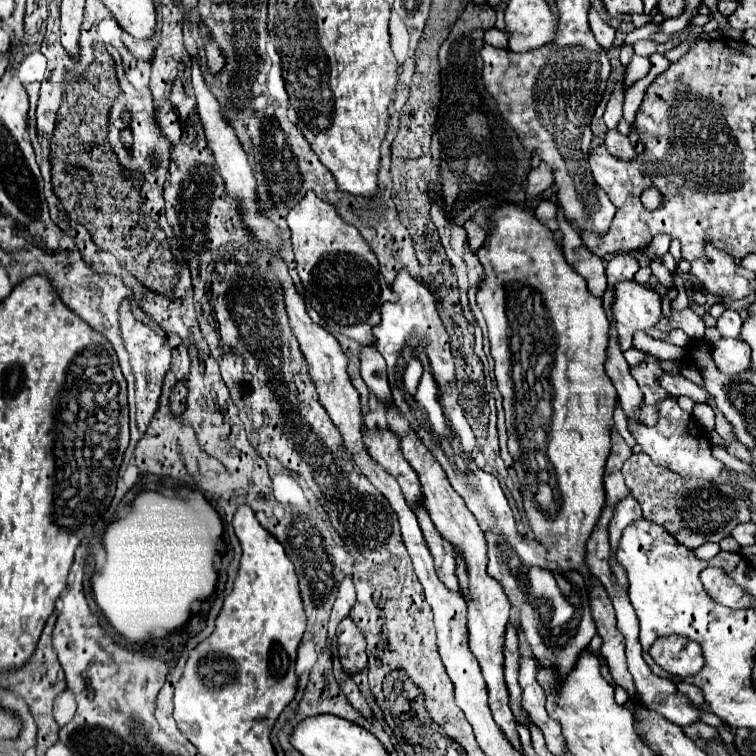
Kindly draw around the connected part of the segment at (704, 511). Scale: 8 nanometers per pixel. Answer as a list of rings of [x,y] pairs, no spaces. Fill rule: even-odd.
[[[632,454],[622,466],[624,482],[630,494],[642,506],[644,518],[664,526],[664,530],[676,538],[678,544],[696,550],[706,542],[720,542],[730,536],[732,528],[740,522],[750,522],[750,510],[746,500],[730,486],[708,480],[680,480],[668,468],[656,468],[644,454]]]

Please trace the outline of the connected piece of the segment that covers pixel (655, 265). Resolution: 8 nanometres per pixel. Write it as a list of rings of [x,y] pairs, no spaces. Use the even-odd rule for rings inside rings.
[[[654,258],[654,260],[650,260],[650,262],[652,262],[652,274],[660,280],[660,284],[664,284],[664,286],[668,286],[668,288],[674,288],[674,278],[672,278],[672,274],[662,266],[660,258]]]

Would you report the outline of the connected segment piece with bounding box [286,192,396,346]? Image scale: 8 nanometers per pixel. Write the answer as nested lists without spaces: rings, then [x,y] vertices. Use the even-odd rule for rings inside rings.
[[[306,192],[288,212],[286,222],[292,230],[296,270],[310,296],[312,308],[324,318],[330,332],[340,332],[362,346],[370,346],[374,342],[372,328],[380,322],[382,304],[396,296],[386,286],[368,242],[360,236],[356,226],[340,220],[334,206],[320,200],[314,192]]]

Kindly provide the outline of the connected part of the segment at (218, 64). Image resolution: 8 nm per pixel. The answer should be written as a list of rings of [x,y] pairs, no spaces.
[[[206,40],[204,48],[206,48],[206,58],[208,58],[208,70],[210,72],[218,72],[222,68],[222,64],[224,64],[224,58],[222,58],[218,46],[214,42]]]

